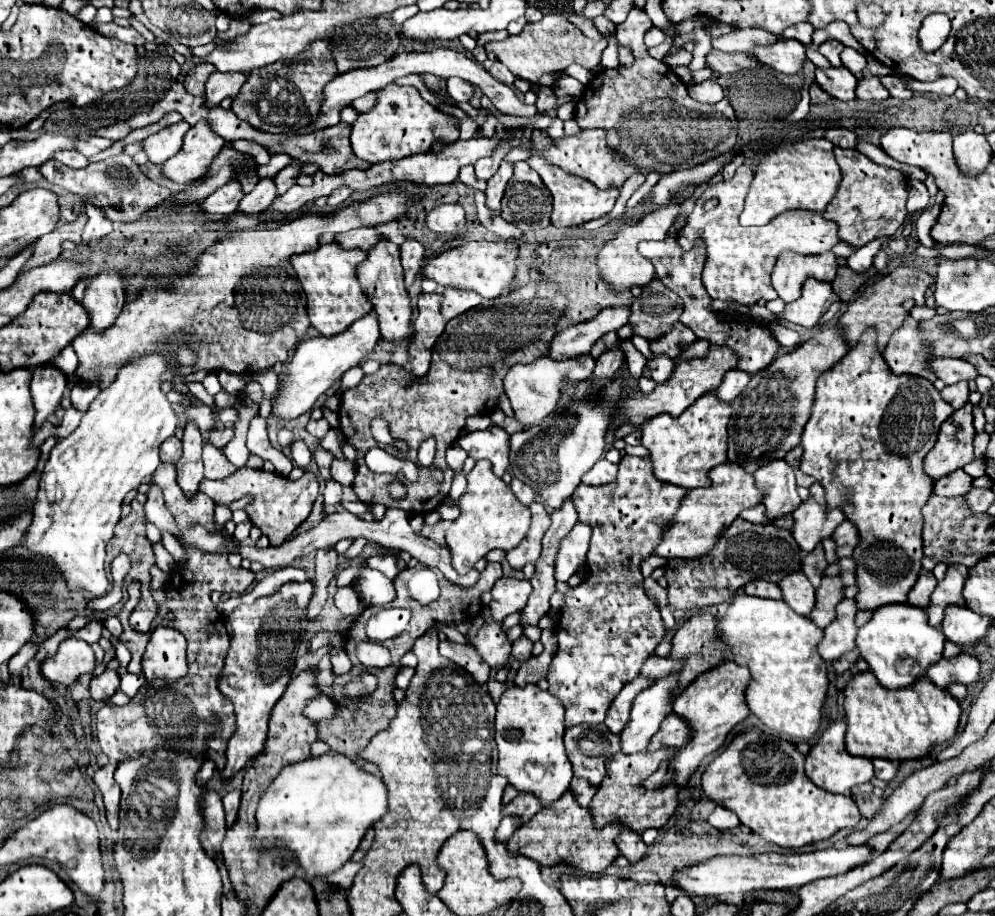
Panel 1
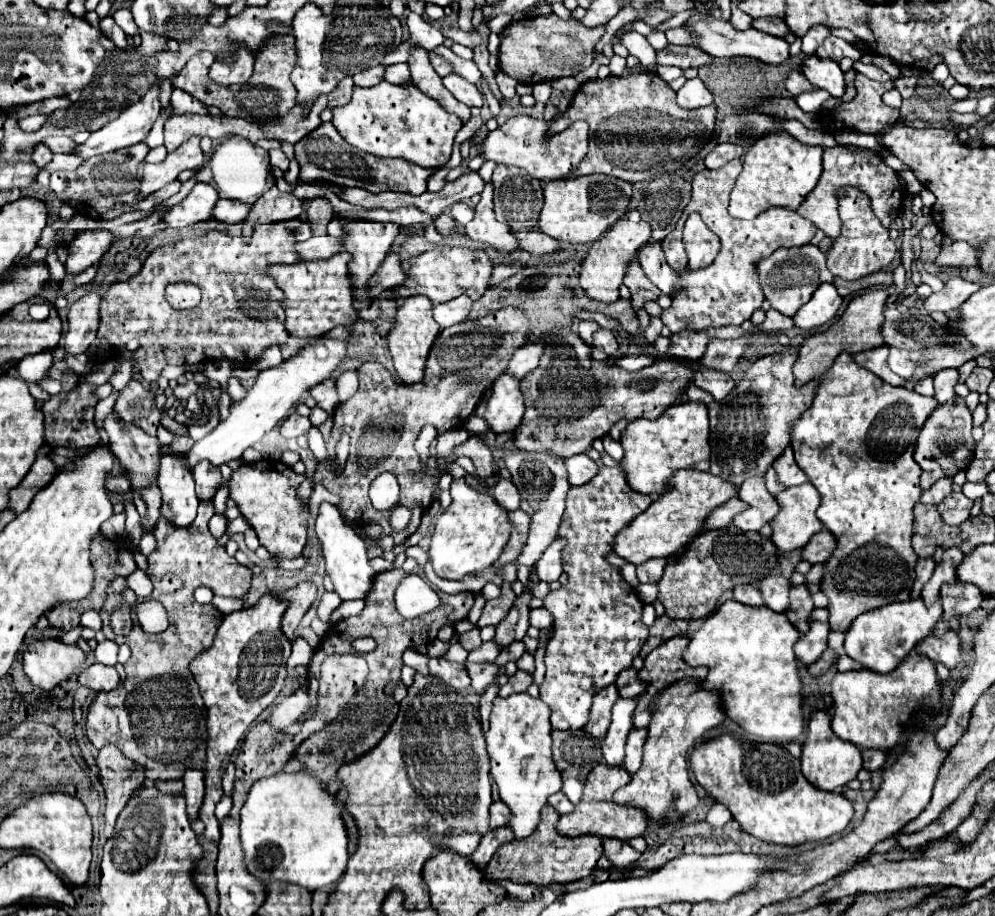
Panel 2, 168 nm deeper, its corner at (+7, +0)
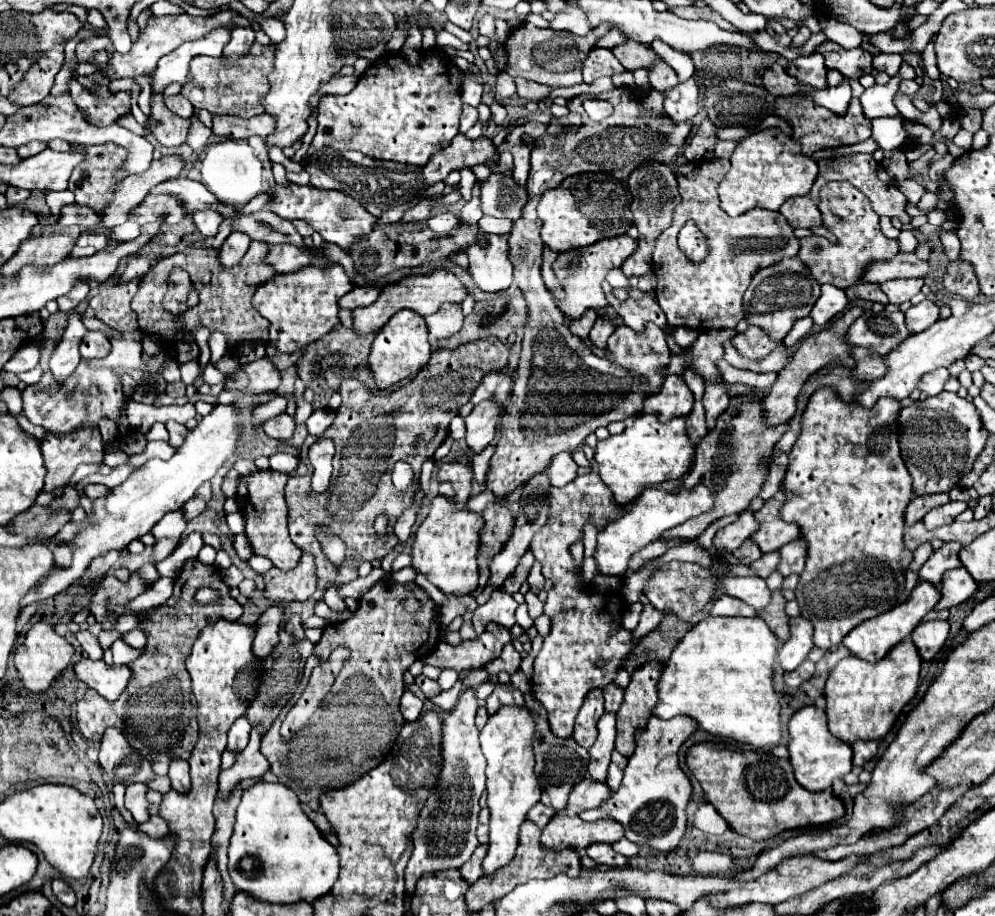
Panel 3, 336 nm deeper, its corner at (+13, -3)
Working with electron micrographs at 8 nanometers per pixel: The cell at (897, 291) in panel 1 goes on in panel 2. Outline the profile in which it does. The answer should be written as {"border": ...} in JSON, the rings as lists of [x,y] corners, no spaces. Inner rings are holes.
{"border":[[[883,289],[865,291],[859,297],[855,297],[847,311],[839,317],[837,323],[833,323],[827,331],[821,331],[817,335],[811,335],[799,349],[797,361],[793,365],[795,385],[805,385],[811,379],[819,379],[835,361],[835,357],[843,353],[857,353],[863,349],[877,349],[883,345],[881,337],[881,321],[883,321],[883,305],[887,301],[887,293]]]}

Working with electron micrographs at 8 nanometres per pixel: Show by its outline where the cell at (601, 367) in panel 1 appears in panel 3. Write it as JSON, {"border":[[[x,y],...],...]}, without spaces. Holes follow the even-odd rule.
{"border":[[[597,318],[597,322],[593,324],[591,328],[591,342],[597,346],[597,348],[607,348],[607,340],[609,336],[615,332],[615,326],[609,322],[609,320],[603,320],[603,318]]]}

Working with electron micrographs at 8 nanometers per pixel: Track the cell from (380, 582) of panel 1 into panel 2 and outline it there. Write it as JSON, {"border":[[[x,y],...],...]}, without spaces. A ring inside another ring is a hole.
{"border":[[[323,503],[319,507],[319,515],[315,519],[315,533],[323,545],[323,557],[325,557],[325,565],[327,565],[327,575],[333,583],[333,591],[343,601],[365,599],[373,587],[375,571],[369,565],[363,537],[343,521],[341,513],[331,503]]]}

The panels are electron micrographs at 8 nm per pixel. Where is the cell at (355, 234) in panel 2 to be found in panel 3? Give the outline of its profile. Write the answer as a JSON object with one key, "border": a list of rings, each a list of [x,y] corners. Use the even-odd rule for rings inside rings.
{"border":[[[293,184],[291,188],[277,188],[273,194],[275,198],[271,200],[269,208],[275,214],[279,214],[285,220],[295,220],[295,218],[307,220],[323,236],[323,240],[337,244],[345,252],[349,252],[359,238],[369,236],[377,224],[377,218],[373,214],[369,214],[357,200],[339,190],[317,190]]]}

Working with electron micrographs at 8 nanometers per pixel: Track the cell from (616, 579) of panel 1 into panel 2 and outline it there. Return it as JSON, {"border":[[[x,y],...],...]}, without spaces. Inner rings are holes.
{"border":[[[605,465],[599,467],[597,475],[589,483],[581,487],[571,487],[567,493],[567,507],[557,537],[563,537],[567,541],[563,549],[563,573],[567,573],[569,581],[561,589],[551,591],[543,599],[543,607],[553,615],[553,635],[545,647],[547,673],[539,689],[541,689],[541,701],[551,707],[553,729],[561,729],[561,731],[583,729],[583,725],[589,719],[591,699],[595,697],[595,693],[599,693],[607,685],[613,685],[617,675],[623,669],[631,667],[633,659],[639,655],[643,643],[649,637],[649,629],[641,623],[643,603],[639,601],[639,595],[621,579],[617,567],[605,561],[605,555],[613,551],[615,535],[625,525],[629,525],[629,521],[633,521],[639,513],[643,513],[651,505],[651,501],[653,501],[651,497],[629,489],[625,475],[619,467],[605,467]]]}

